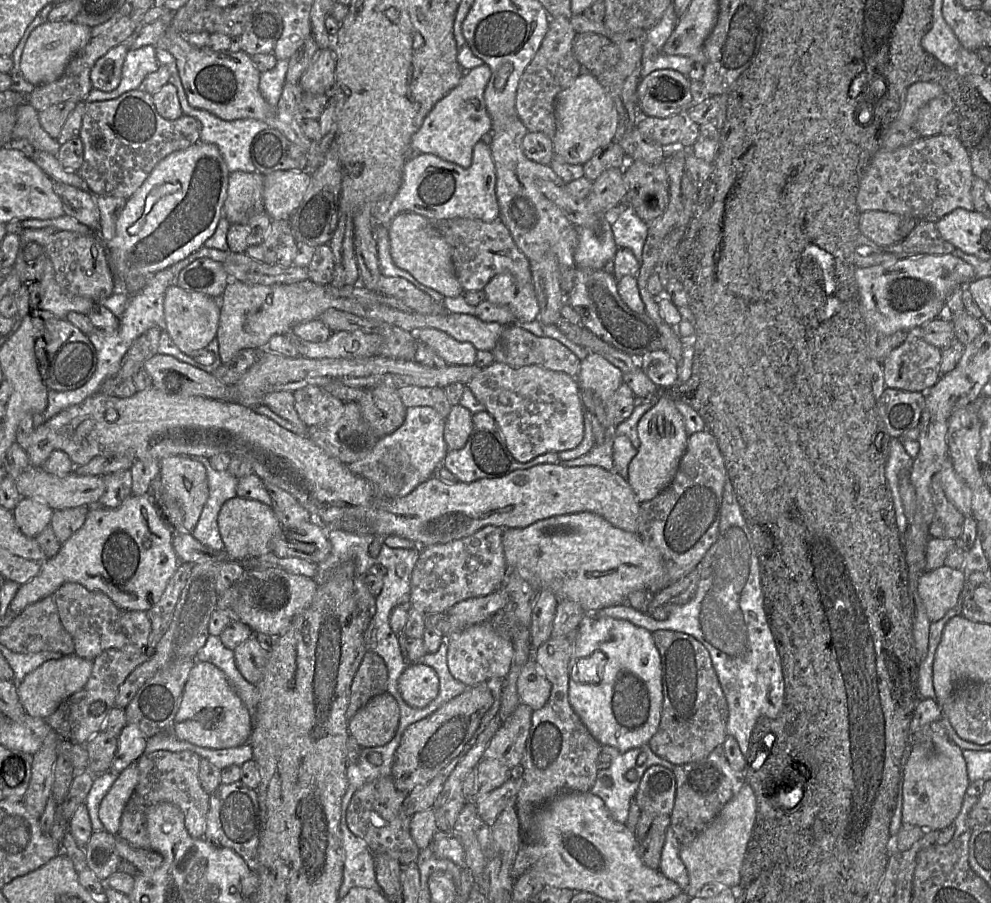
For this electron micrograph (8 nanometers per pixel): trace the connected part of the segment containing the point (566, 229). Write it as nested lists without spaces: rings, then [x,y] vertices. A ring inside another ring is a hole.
[[[518,116],[509,118],[507,122],[496,121],[490,130],[489,146],[496,171],[495,189],[500,220],[508,228],[518,249],[529,261],[540,260],[549,251],[556,254],[560,272],[560,288],[566,296],[574,286],[577,271],[574,259],[574,251],[578,243],[577,227],[537,187],[536,179],[551,181],[562,187],[565,183],[555,174],[551,166],[538,164],[526,157],[522,140],[527,132]]]

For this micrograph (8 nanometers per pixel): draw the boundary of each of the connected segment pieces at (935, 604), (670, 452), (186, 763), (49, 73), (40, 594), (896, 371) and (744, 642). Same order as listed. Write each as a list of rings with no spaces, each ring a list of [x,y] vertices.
[[[947,566],[923,572],[918,580],[917,592],[931,622],[943,618],[957,604],[966,579],[962,570]]]
[[[668,397],[659,398],[641,417],[637,424],[637,433],[640,446],[629,464],[627,482],[641,504],[654,499],[672,482],[686,451],[688,435],[682,415],[675,407],[675,402]]]
[[[160,750],[143,754],[137,760],[139,782],[123,811],[117,836],[135,847],[150,849],[150,840],[146,828],[148,809],[153,805],[167,802],[176,805],[183,812],[188,833],[193,838],[203,838],[210,795],[203,789],[199,780],[200,761],[200,756],[191,751]]]
[[[46,22],[35,28],[23,49],[20,70],[30,84],[39,86],[58,80],[73,57],[89,42],[91,27],[68,22]]]
[[[149,493],[140,496],[131,494],[117,508],[90,508],[82,527],[62,544],[55,556],[42,564],[34,578],[19,586],[9,611],[19,614],[28,605],[53,595],[63,584],[73,582],[90,591],[106,594],[121,609],[147,612],[159,601],[179,565],[172,539],[173,530]]]
[[[915,327],[907,331],[904,342],[893,349],[882,362],[885,385],[893,389],[925,393],[940,379],[940,363],[941,350],[925,342],[922,328]]]
[[[728,476],[723,492],[719,535],[698,564],[697,570],[699,581],[694,596],[684,604],[665,605],[671,606],[671,612],[663,621],[653,618],[648,613],[637,611],[627,603],[601,609],[595,614],[627,620],[650,632],[658,630],[682,632],[701,642],[709,652],[713,668],[727,701],[729,711],[726,725],[727,735],[733,736],[737,740],[742,754],[746,756],[750,735],[756,720],[761,716],[776,718],[779,715],[784,702],[785,683],[780,655],[765,608],[756,547]]]

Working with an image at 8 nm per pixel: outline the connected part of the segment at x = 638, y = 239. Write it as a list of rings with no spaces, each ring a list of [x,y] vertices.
[[[627,206],[610,227],[617,247],[630,249],[641,264],[649,226]]]

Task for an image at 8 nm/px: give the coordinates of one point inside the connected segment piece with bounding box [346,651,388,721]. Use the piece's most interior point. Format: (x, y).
(370, 679)

